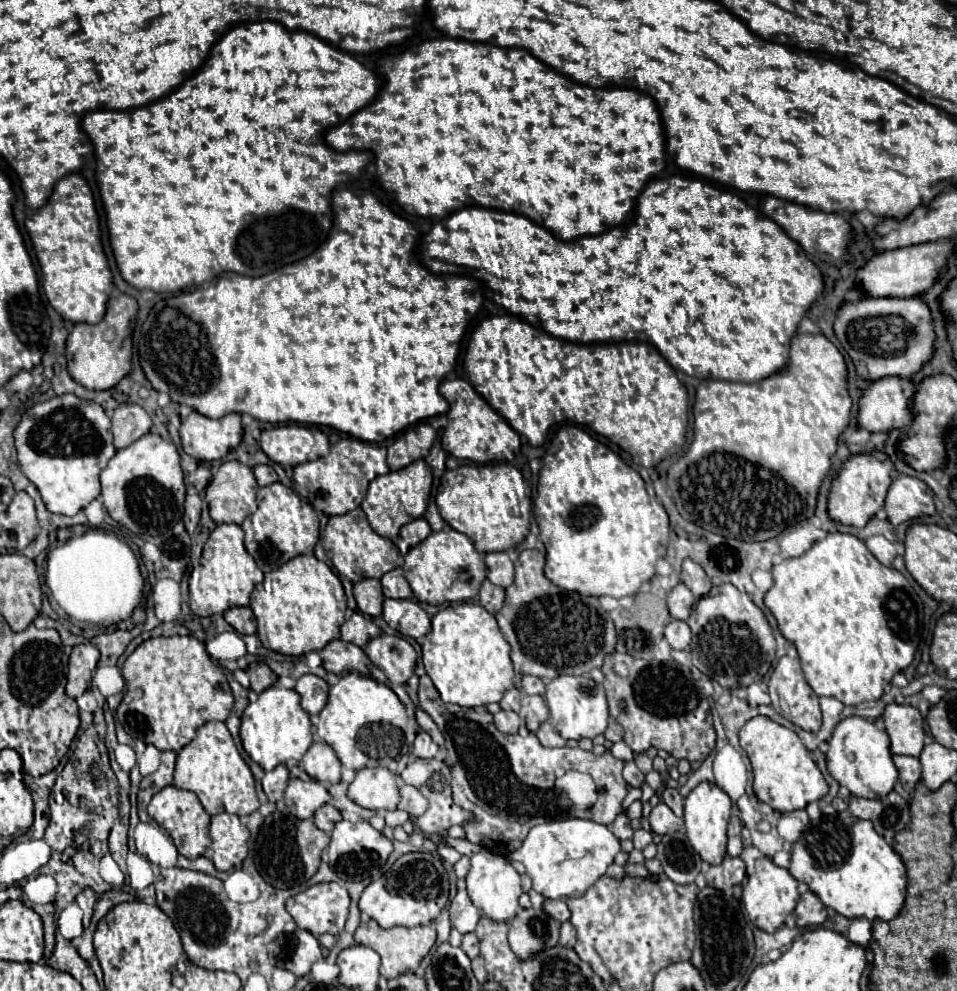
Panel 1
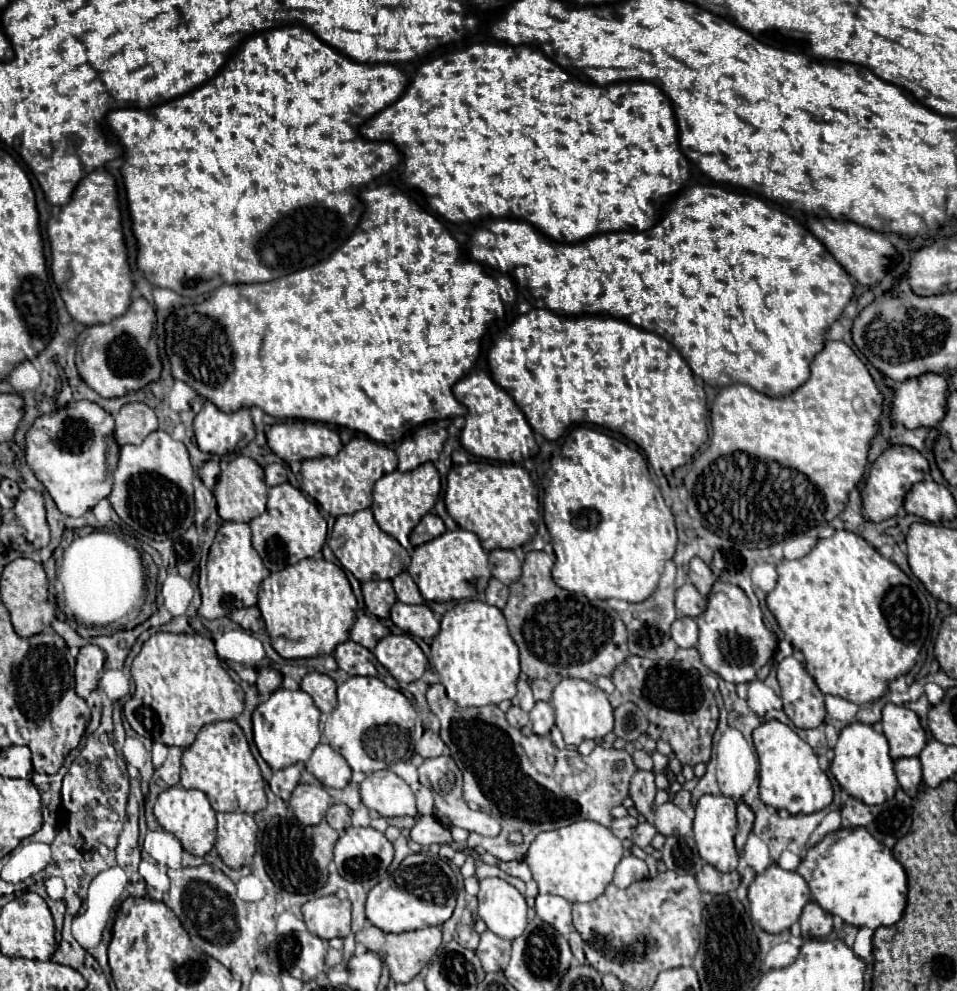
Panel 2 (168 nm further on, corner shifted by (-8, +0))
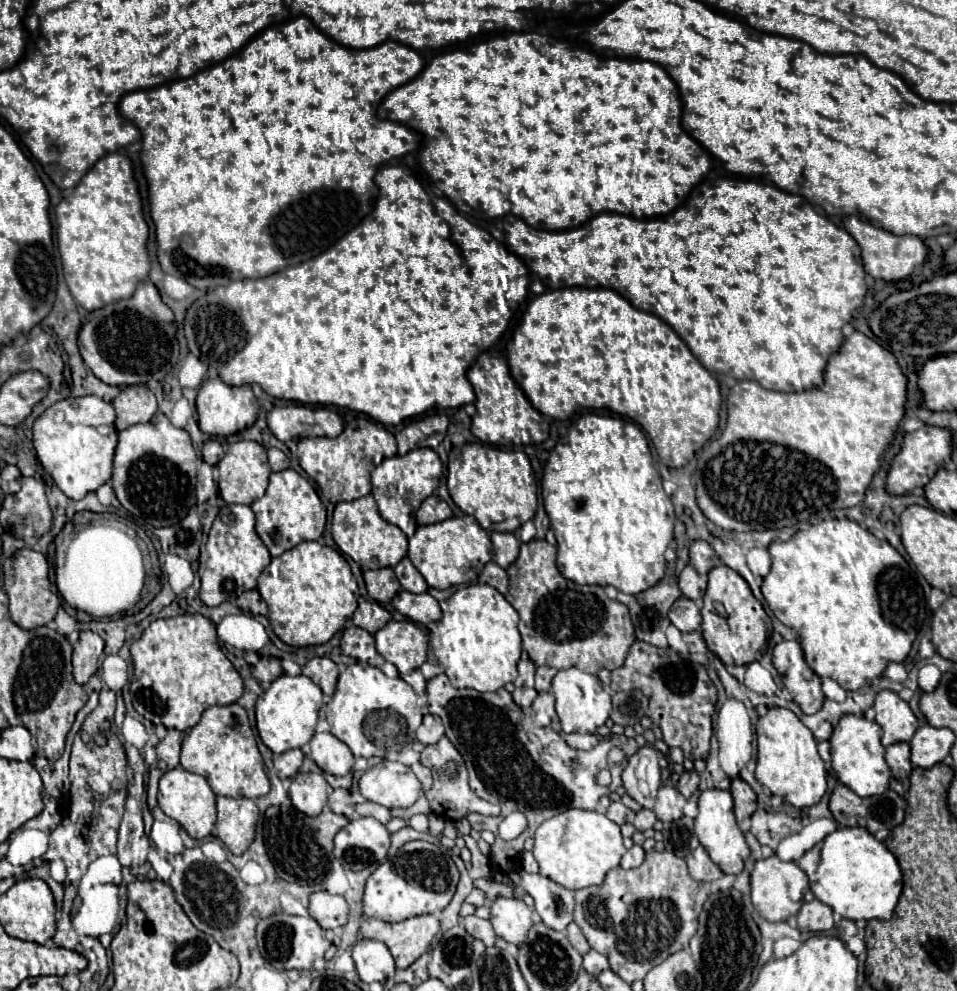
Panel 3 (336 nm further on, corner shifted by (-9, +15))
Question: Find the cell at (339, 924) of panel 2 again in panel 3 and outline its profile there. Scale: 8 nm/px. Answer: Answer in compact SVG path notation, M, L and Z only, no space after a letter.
M326 890L310 896L308 912L322 928L338 928L348 922L348 902L344 896L334 896Z

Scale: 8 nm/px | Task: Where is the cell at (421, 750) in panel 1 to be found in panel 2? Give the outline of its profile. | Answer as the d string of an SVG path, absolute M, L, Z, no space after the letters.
M427 729L427 731L423 733L423 737L421 737L421 741L417 743L415 751L417 751L421 757L425 757L425 759L427 759L427 757L439 757L439 755L445 753L445 743L441 741L441 737L439 737L435 731Z

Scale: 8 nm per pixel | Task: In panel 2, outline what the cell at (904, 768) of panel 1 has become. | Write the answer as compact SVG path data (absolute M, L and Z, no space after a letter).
M909 757L909 759L895 759L895 775L897 781L901 785L901 789L909 795L915 797L917 795L917 787L921 783L921 763L917 757Z

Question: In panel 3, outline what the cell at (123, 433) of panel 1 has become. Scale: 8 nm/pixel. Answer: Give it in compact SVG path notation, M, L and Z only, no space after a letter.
M142 384L124 388L116 400L112 402L116 410L116 428L124 430L132 424L150 422L150 418L156 414L156 396Z

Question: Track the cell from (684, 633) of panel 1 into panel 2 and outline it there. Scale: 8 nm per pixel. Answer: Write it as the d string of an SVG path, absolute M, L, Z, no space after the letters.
M679 617L671 625L671 637L679 647L695 647L697 645L697 623L691 617Z

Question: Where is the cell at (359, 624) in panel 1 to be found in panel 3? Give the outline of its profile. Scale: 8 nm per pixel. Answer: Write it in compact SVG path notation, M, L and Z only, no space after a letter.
M360 600L352 616L352 622L370 634L376 634L388 620L390 620L390 612L382 608L378 602L368 602L368 600Z

